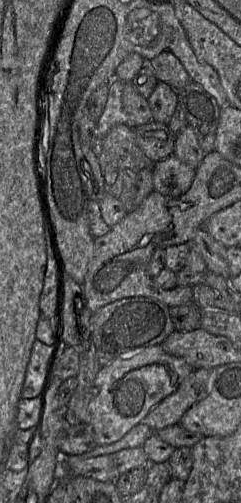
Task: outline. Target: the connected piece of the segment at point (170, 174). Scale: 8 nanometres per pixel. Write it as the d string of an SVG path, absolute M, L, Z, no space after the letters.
M172 154L155 163L154 190L168 197L179 197L191 187L196 170Z

